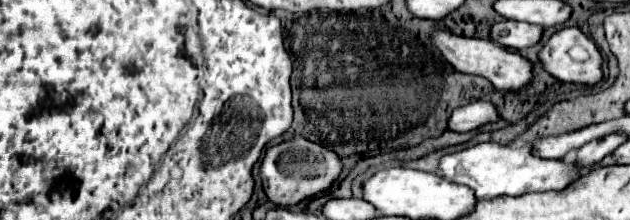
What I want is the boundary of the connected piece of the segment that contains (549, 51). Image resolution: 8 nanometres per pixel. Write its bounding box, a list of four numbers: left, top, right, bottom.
[539,27,603,85]

